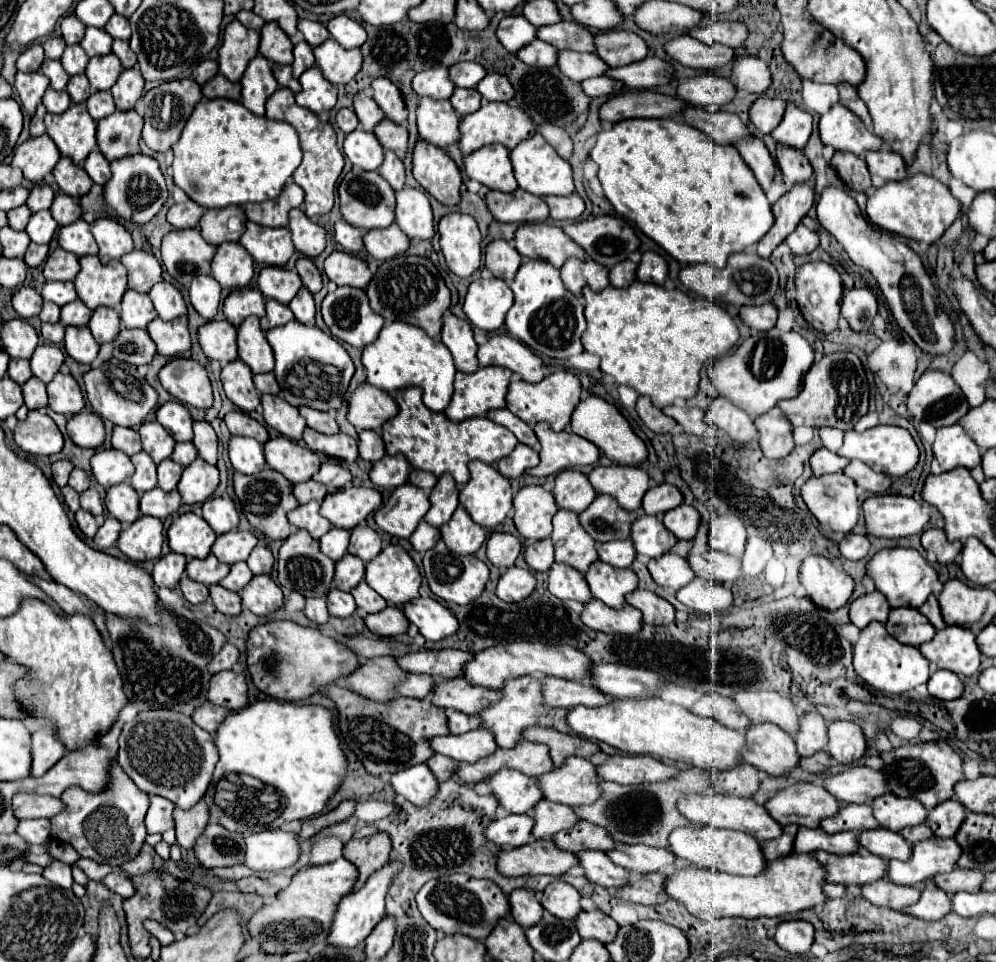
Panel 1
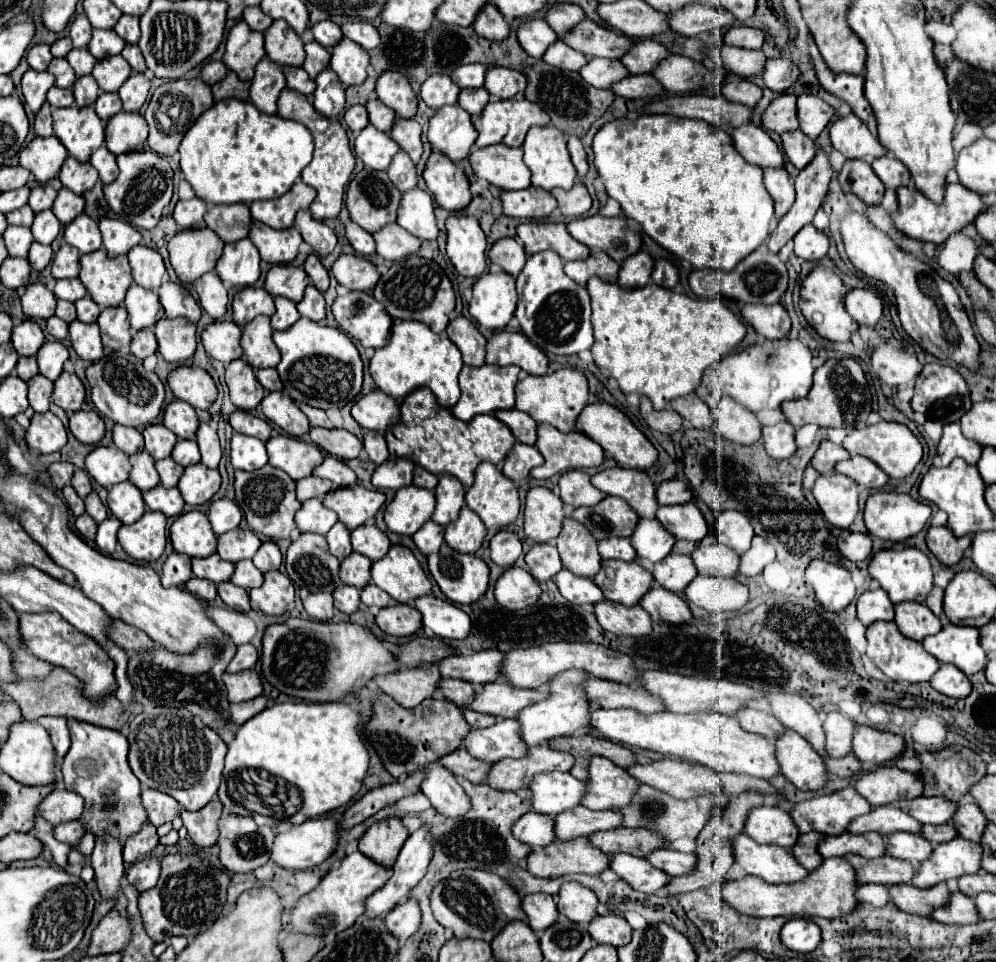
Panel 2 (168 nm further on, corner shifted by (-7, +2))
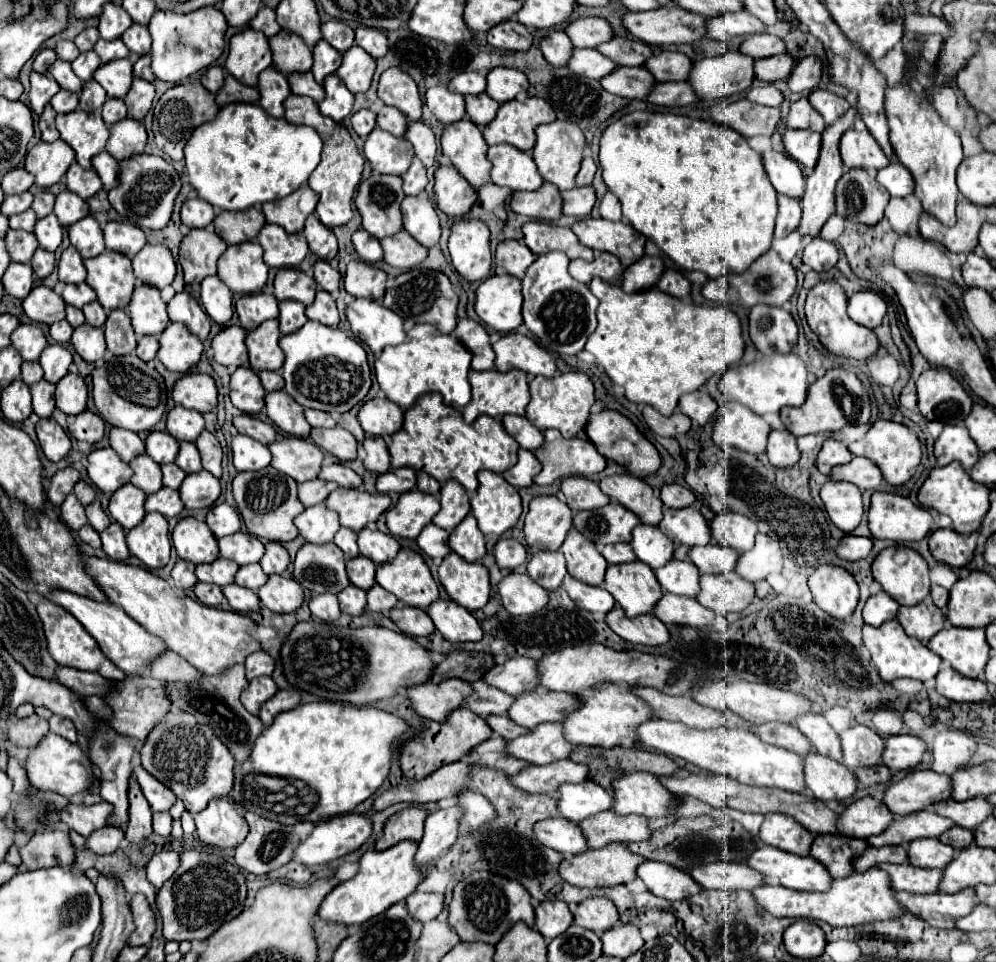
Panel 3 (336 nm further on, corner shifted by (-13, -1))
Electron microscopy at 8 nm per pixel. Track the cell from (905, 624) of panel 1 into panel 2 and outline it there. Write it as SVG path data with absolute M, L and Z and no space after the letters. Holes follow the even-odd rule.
M910 600L896 604L894 622L906 638L916 640L916 642L942 630L938 616L934 616L926 604L918 604L918 602L910 602Z

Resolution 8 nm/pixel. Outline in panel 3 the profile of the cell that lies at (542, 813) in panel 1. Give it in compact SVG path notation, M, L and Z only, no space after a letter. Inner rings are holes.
M604 811L580 823L590 849L600 849L608 843L632 843L632 841L648 841L652 829L648 819L642 815L626 815L620 817L612 811Z

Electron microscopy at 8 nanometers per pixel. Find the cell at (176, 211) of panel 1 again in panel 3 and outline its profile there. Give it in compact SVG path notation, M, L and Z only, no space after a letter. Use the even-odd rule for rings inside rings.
M188 199L182 205L182 225L196 229L196 227L210 227L214 219L214 207L204 199Z

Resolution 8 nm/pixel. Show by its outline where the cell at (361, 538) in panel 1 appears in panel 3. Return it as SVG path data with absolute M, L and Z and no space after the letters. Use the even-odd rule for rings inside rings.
M364 527L364 531L358 533L358 547L360 547L360 555L372 559L378 565L394 559L396 553L400 551L400 545L392 535L386 535L370 527Z

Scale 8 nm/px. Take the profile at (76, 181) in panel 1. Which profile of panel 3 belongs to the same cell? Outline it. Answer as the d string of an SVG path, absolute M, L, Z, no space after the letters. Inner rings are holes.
M76 161L70 165L66 173L66 185L72 193L80 195L82 199L90 199L102 189L102 181L94 169L82 169Z

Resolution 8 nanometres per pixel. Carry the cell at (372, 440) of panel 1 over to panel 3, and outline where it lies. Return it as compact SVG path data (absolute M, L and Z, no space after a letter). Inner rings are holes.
M366 437L364 439L364 467L374 473L386 473L390 469L390 453L382 437Z

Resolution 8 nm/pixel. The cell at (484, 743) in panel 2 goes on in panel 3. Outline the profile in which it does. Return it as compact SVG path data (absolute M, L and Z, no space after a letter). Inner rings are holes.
M544 723L532 729L532 733L508 741L508 753L534 765L548 765L560 759L568 759L574 749L576 745L564 739L560 723Z

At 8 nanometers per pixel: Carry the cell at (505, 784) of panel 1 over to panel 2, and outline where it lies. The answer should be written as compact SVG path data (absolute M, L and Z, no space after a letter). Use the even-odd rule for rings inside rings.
M544 772L534 776L528 790L532 794L532 810L556 816L558 812L578 806L586 786L568 772Z

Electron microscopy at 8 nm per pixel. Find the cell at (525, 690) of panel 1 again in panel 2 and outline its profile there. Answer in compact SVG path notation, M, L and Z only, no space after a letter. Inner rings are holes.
M568 670L558 676L554 676L542 690L548 692L548 698L536 704L530 704L518 712L516 720L520 722L520 736L526 742L526 746L538 746L538 744L548 744L550 738L556 736L572 736L584 728L590 728L588 712L590 704L586 702L584 690L580 684L586 680L586 672L580 670Z

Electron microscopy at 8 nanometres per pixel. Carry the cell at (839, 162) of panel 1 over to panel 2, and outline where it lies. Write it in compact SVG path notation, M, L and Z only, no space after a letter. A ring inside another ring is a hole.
M846 160L838 180L844 192L854 192L864 204L880 204L884 196L884 184L874 174L872 166L864 160Z

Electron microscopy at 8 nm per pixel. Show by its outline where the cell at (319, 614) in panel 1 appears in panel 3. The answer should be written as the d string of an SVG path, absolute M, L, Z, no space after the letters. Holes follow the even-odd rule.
M324 593L324 595L314 595L310 599L310 611L326 621L326 623L334 623L340 617L340 609L338 609L338 597L332 593Z

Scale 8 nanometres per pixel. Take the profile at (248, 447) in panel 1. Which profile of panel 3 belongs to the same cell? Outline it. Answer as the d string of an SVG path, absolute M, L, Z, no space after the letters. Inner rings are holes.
M234 435L230 447L234 457L234 467L238 471L260 471L270 465L268 447L260 445L258 441L252 441L252 437Z

